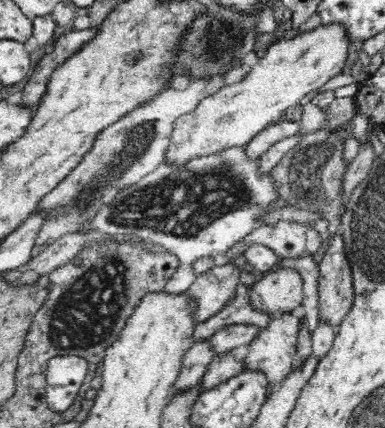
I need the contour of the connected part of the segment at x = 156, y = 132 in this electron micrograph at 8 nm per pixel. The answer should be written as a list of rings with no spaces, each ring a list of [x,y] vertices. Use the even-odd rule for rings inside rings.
[[[213,78],[196,79],[191,81],[186,90],[166,89],[146,105],[136,108],[115,124],[98,132],[94,147],[78,162],[78,166],[38,202],[34,214],[45,214],[47,222],[38,232],[34,245],[51,245],[65,234],[78,233],[88,228],[101,206],[112,203],[120,189],[136,184],[155,168],[162,167],[175,123],[183,115],[193,112],[201,100],[211,96],[206,86],[212,81]]]

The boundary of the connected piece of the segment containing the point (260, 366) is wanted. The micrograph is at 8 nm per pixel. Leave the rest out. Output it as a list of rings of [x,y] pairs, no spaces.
[[[291,312],[284,313],[268,321],[261,328],[258,336],[249,344],[248,356],[244,359],[244,368],[262,371],[266,375],[268,388],[274,389],[293,370],[293,360],[297,352],[298,330],[300,330],[300,318],[293,316]]]

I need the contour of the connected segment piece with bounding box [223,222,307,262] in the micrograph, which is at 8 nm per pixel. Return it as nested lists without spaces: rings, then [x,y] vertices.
[[[278,222],[276,226],[262,226],[254,232],[250,232],[242,242],[232,244],[230,250],[223,253],[232,262],[253,244],[260,243],[274,250],[284,258],[296,258],[302,256],[307,245],[307,227],[296,222]]]

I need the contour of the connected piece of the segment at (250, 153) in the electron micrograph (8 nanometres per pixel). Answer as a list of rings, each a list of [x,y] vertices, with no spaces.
[[[282,119],[265,129],[262,129],[257,136],[245,146],[248,158],[258,160],[262,154],[276,142],[294,136],[300,130],[301,122],[290,122]]]

